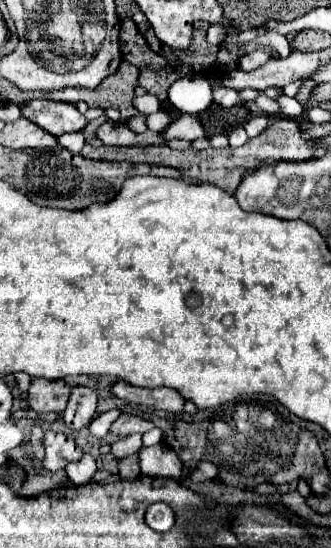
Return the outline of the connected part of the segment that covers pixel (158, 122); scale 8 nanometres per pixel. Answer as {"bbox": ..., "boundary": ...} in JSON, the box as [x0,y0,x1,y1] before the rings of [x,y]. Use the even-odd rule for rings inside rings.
{"bbox":[146,109,173,132],"boundary":[[[159,109],[159,111],[149,114],[146,118],[148,129],[155,132],[165,131],[169,127],[173,119],[173,113],[167,109]]]}

